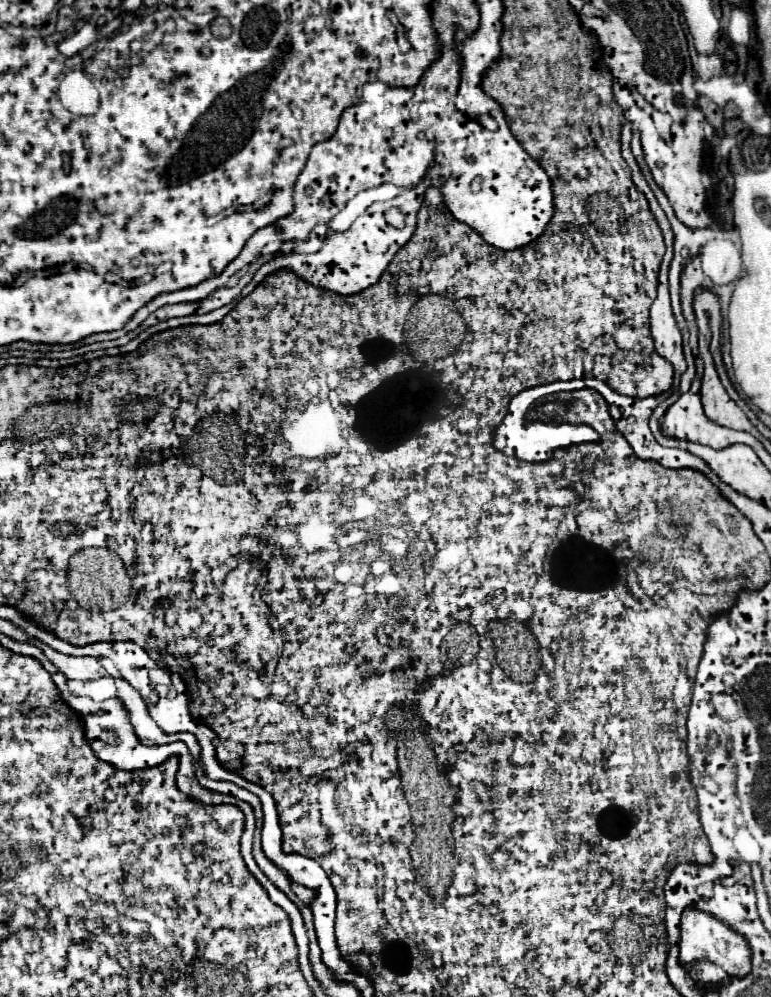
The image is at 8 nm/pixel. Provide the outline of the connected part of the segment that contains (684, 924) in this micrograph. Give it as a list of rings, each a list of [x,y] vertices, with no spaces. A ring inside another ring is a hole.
[[[685,908],[681,914],[681,964],[689,964],[693,960],[707,960],[713,964],[719,964],[729,976],[747,976],[751,970],[751,954],[749,954],[749,942],[741,938],[731,926],[725,926],[719,918],[713,918],[713,914],[705,914],[697,908]]]

